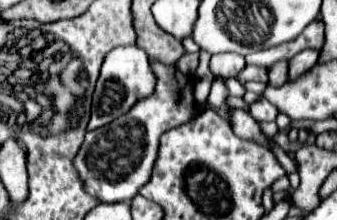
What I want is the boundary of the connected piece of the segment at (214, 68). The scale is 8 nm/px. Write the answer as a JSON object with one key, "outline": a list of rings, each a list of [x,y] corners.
{"outline":[[[213,54],[211,56],[211,72],[223,78],[235,78],[245,68],[245,58],[239,54]]]}

